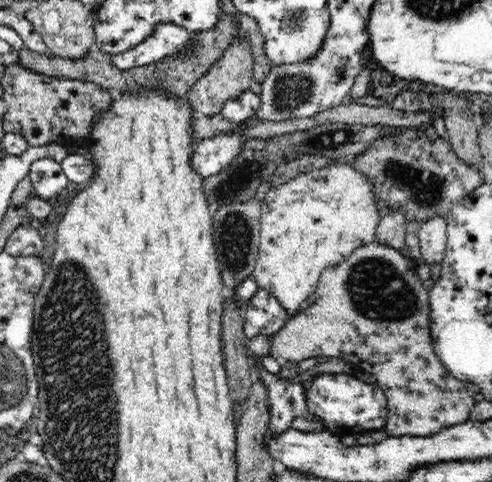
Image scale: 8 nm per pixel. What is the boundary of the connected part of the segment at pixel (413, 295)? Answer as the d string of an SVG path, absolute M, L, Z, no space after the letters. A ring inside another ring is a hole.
M376 239L354 249L342 264L330 266L322 272L318 287L315 288L316 302L290 317L285 326L272 335L268 354L282 364L300 362L314 356L342 358L346 354L356 354L370 362L376 352L376 370L373 373L386 395L388 417L384 429L390 437L430 436L443 428L462 424L470 419L476 404L474 393L466 388L466 382L452 376L434 353L429 291L415 272L417 262Z

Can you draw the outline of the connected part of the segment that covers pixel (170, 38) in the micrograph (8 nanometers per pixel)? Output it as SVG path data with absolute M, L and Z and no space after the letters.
M162 22L156 26L152 36L146 36L140 44L126 52L112 56L113 64L122 72L135 67L147 66L164 60L166 56L176 56L180 50L186 50L192 42L193 33L182 26Z

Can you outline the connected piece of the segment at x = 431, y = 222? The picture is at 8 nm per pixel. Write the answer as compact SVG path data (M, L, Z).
M432 217L422 222L418 231L420 259L432 267L441 263L446 252L447 222L445 217Z

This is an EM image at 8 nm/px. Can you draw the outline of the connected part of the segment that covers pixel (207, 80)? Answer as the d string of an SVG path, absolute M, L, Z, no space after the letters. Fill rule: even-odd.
M236 37L229 49L218 59L206 74L199 78L185 96L192 110L202 112L205 116L218 115L227 100L235 99L241 92L251 89L254 76L254 56L250 42Z

